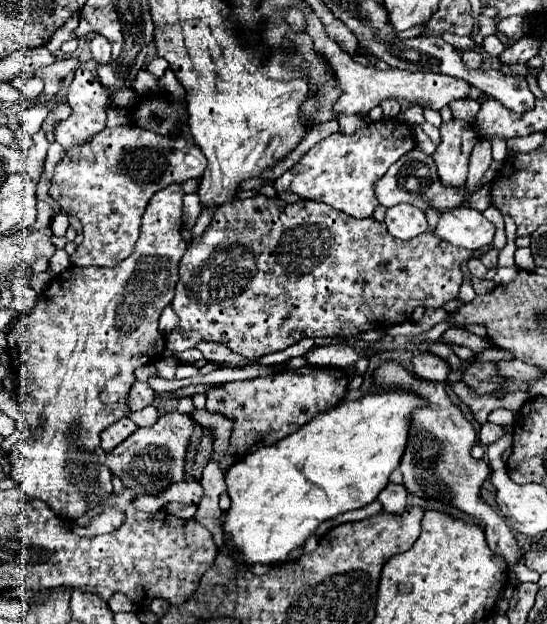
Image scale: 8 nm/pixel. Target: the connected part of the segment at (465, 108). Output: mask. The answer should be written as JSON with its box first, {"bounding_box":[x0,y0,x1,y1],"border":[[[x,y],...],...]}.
{"bounding_box":[448,97,480,123],"border":[[[466,97],[466,99],[456,99],[456,101],[452,101],[448,107],[450,107],[454,119],[466,119],[466,121],[470,121],[470,123],[474,121],[474,115],[476,115],[478,109],[480,109],[480,105],[478,105],[474,99],[470,99],[470,97]]]}

